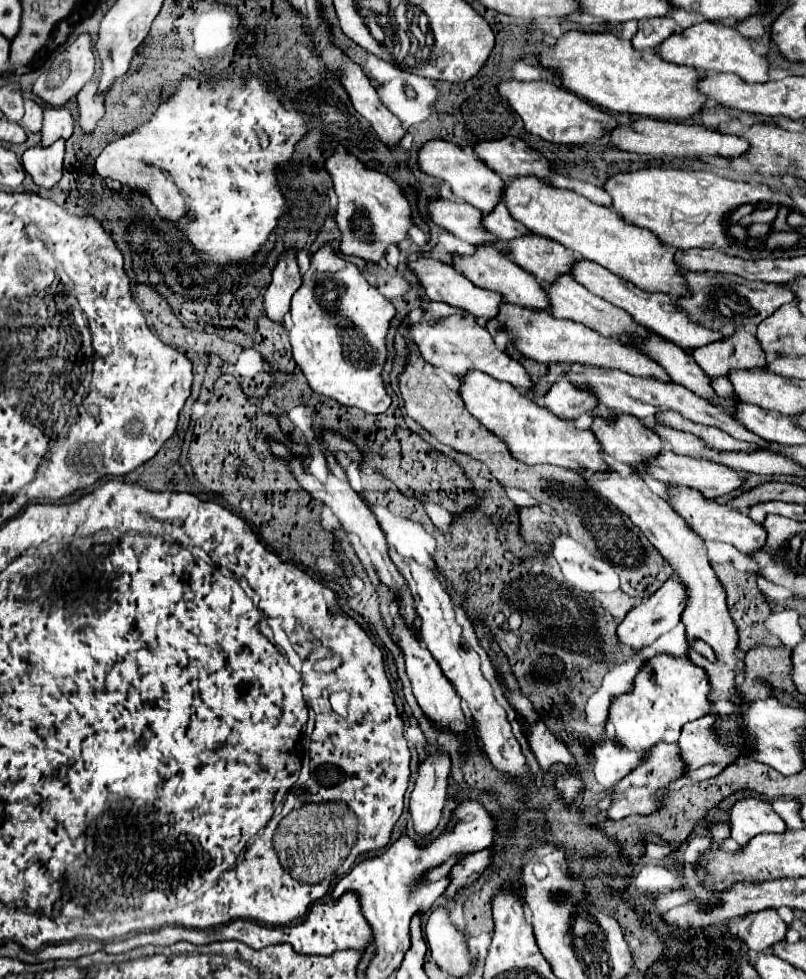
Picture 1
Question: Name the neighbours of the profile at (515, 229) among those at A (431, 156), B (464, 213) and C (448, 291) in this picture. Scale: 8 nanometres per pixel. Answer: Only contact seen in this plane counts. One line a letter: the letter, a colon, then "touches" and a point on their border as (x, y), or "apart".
A: touches (494, 209)
B: touches (489, 230)
C: apart

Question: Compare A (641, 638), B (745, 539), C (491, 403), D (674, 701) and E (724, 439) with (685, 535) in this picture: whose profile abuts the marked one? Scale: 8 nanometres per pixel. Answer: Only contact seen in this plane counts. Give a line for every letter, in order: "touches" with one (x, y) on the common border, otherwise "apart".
A: touches (688, 593)
B: touches (678, 513)
C: touches (600, 472)
D: touches (706, 677)
E: apart

